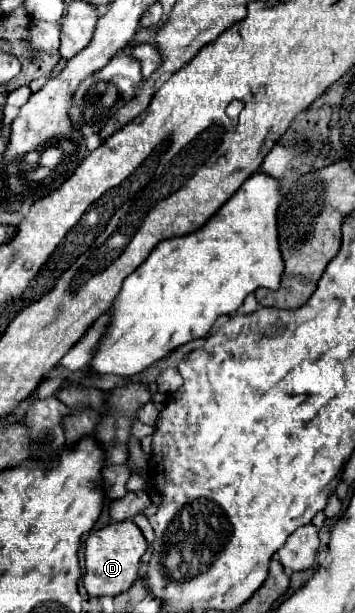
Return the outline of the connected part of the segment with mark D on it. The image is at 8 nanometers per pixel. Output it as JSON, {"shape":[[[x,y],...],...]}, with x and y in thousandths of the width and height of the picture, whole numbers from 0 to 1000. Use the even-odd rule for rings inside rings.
{"shape":[[[321,852],[293,858],[287,865],[259,868],[242,878],[242,936],[237,936],[237,959],[254,972],[332,972],[355,966],[372,949],[383,946],[383,933],[394,923],[394,910],[411,900],[411,881],[394,861],[366,852]]]}

